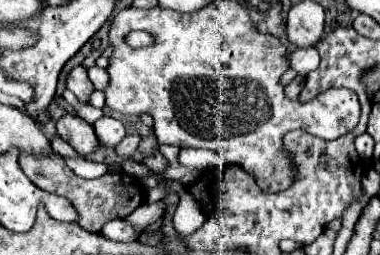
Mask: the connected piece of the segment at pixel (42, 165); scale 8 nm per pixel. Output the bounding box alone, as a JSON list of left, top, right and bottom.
[20,151,144,233]

